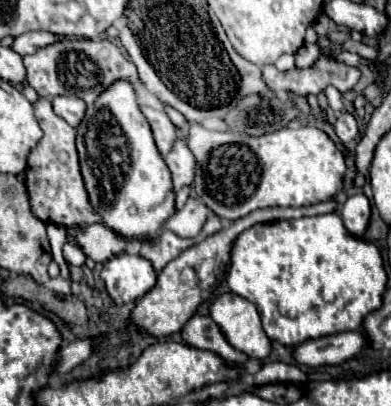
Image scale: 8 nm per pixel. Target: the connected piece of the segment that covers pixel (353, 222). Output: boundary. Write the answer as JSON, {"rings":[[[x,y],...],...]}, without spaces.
{"rings":[[[355,194],[355,196],[347,198],[347,202],[341,208],[343,224],[353,236],[365,234],[365,228],[369,224],[369,216],[371,216],[371,206],[369,206],[369,200],[365,194]]]}

